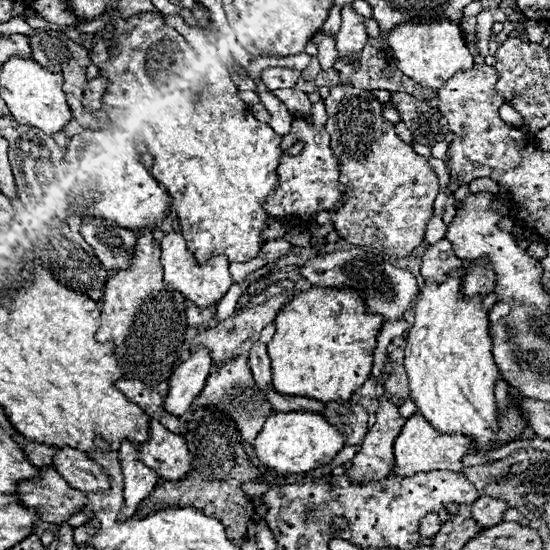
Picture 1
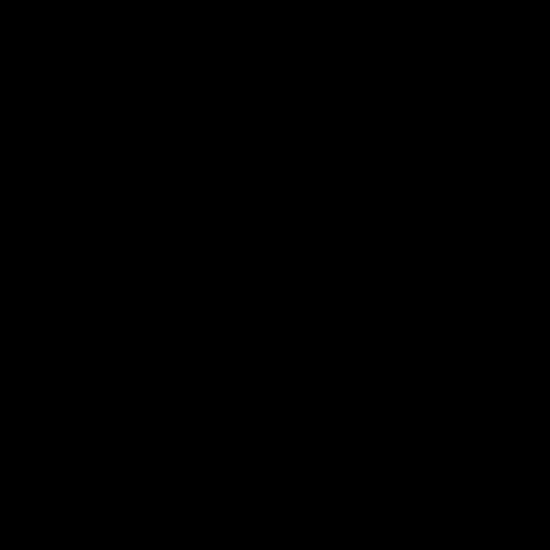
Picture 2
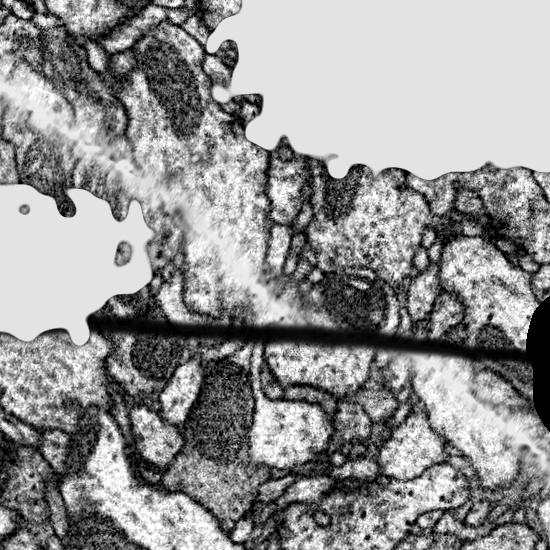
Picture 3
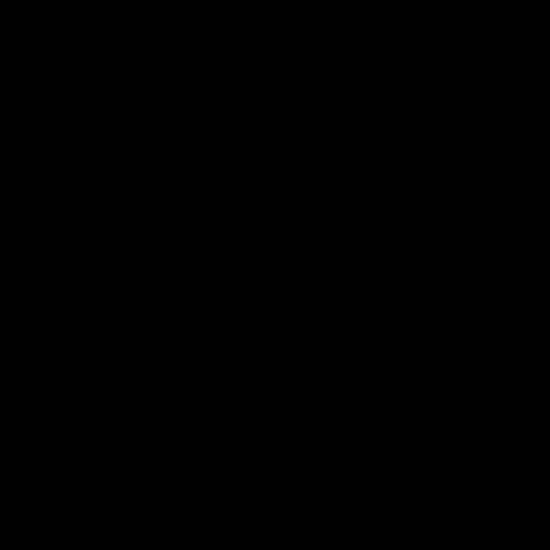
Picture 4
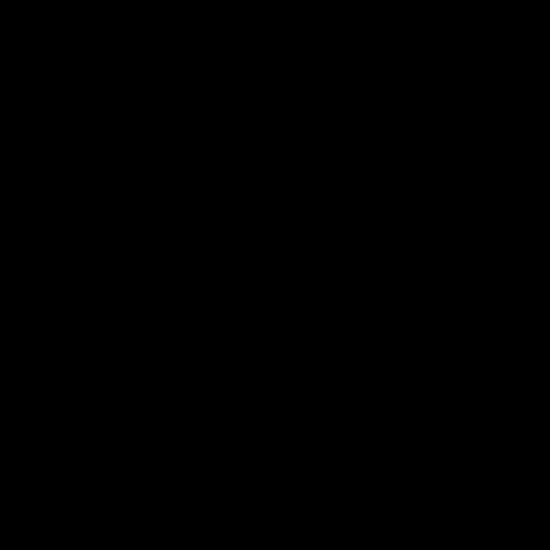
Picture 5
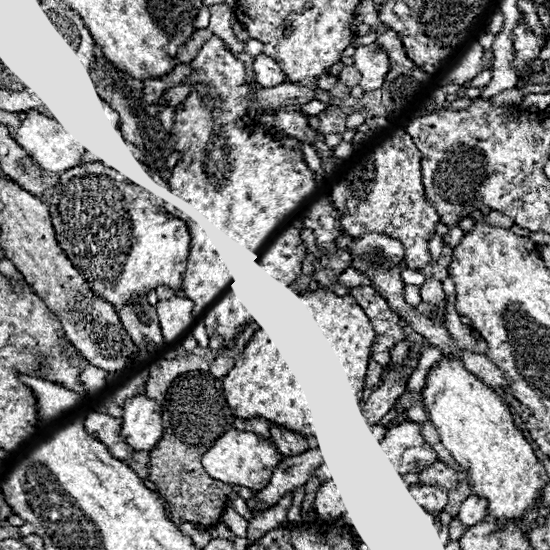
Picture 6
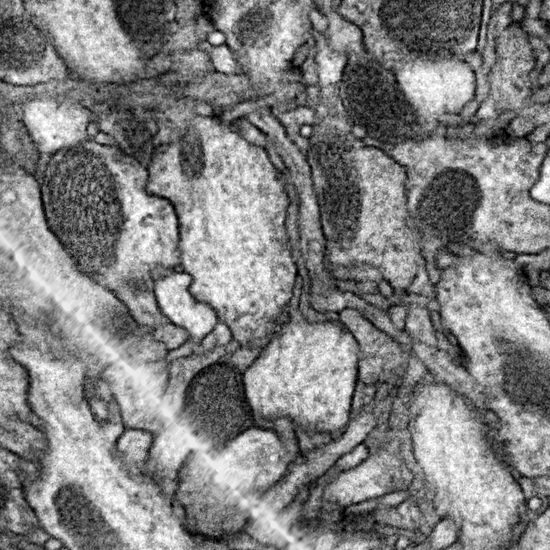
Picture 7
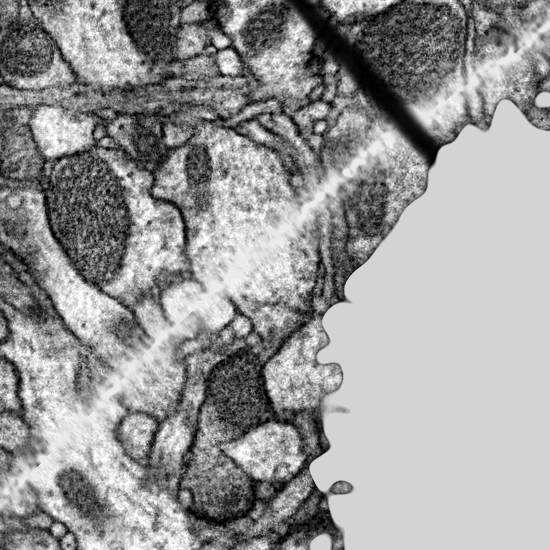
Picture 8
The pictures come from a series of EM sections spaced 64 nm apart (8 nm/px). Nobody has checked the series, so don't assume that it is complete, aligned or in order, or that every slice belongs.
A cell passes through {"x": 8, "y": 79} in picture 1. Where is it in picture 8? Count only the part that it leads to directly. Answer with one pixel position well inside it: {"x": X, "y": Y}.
{"x": 60, "y": 133}

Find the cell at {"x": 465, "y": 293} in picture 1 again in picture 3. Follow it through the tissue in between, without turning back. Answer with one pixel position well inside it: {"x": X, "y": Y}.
{"x": 448, "y": 311}

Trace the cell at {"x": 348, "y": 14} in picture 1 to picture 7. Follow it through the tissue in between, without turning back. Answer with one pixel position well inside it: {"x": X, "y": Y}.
{"x": 331, "y": 64}

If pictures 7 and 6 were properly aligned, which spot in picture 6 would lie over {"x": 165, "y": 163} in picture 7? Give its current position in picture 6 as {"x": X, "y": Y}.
{"x": 187, "y": 180}

